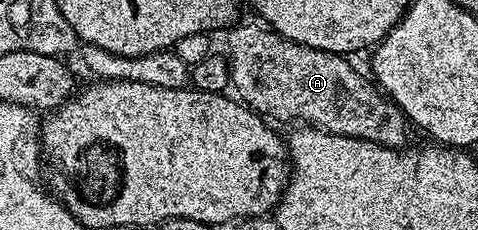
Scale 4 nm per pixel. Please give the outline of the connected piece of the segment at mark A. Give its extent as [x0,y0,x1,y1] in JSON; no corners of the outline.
[225,22,413,147]

